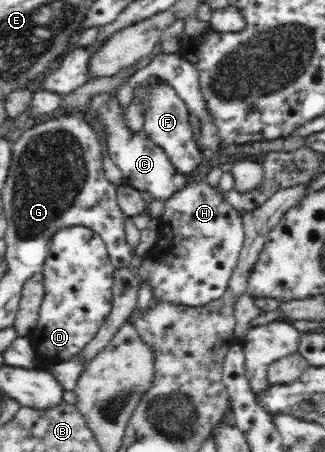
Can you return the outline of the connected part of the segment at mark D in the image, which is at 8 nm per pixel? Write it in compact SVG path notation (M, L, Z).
M74 225L61 228L54 234L49 245L49 255L44 261L41 270L44 285L44 298L38 311L36 326L32 329L31 348L40 352L44 360L50 364L66 362L78 356L82 349L96 336L99 328L106 322L113 307L113 272L115 266L110 262L110 257L102 237L86 225Z

